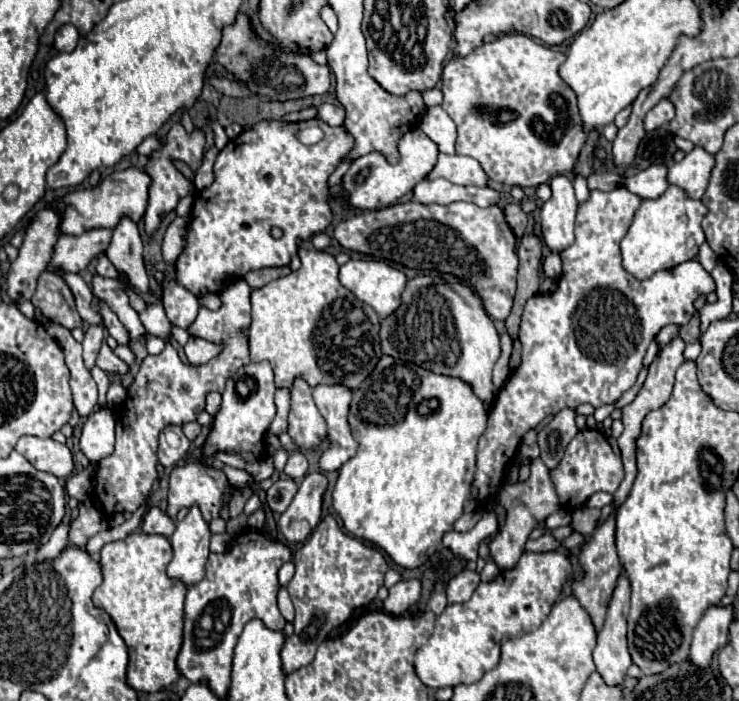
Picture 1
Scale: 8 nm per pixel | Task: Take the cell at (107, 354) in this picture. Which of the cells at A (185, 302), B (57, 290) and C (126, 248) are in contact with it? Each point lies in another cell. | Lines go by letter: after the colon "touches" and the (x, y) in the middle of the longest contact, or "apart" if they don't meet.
A: apart
B: apart
C: apart

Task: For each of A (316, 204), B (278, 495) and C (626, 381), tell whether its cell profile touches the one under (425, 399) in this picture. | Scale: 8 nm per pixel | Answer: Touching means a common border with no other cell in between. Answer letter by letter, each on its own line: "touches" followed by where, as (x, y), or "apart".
A: apart
B: apart
C: touches (476, 454)

